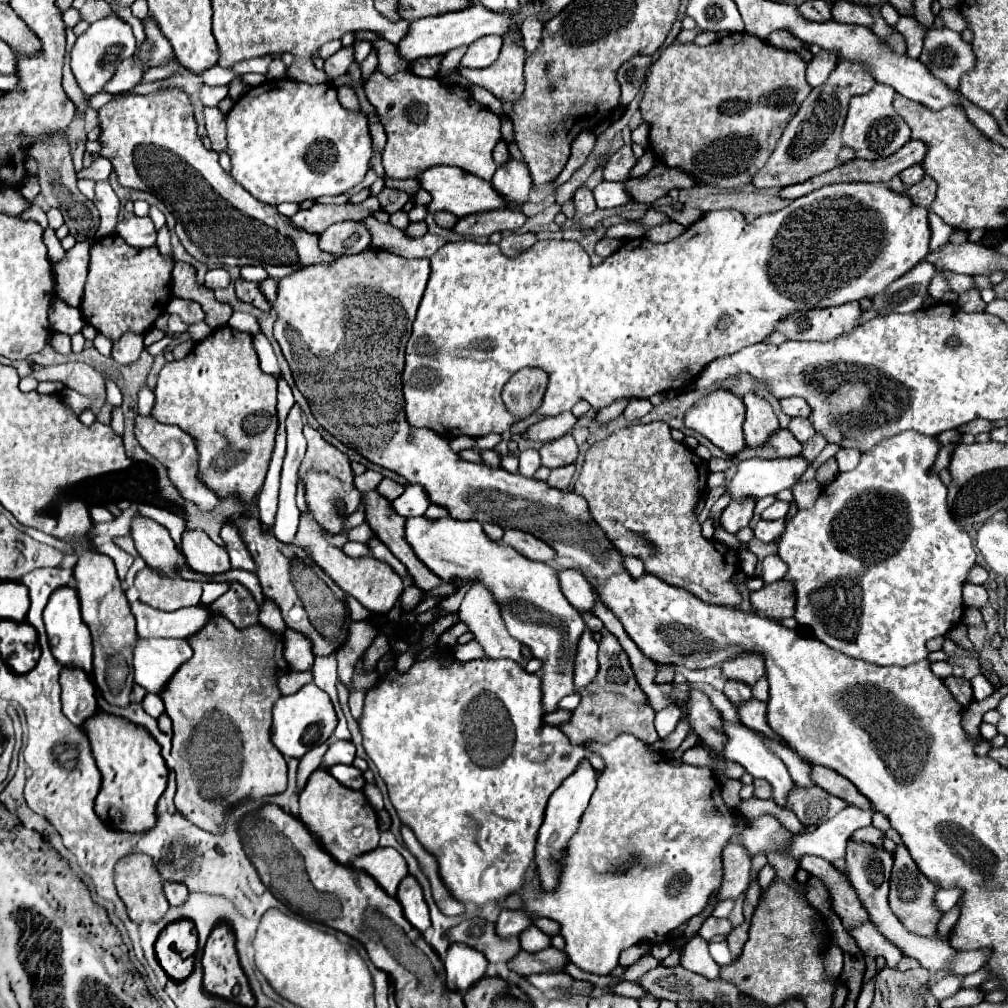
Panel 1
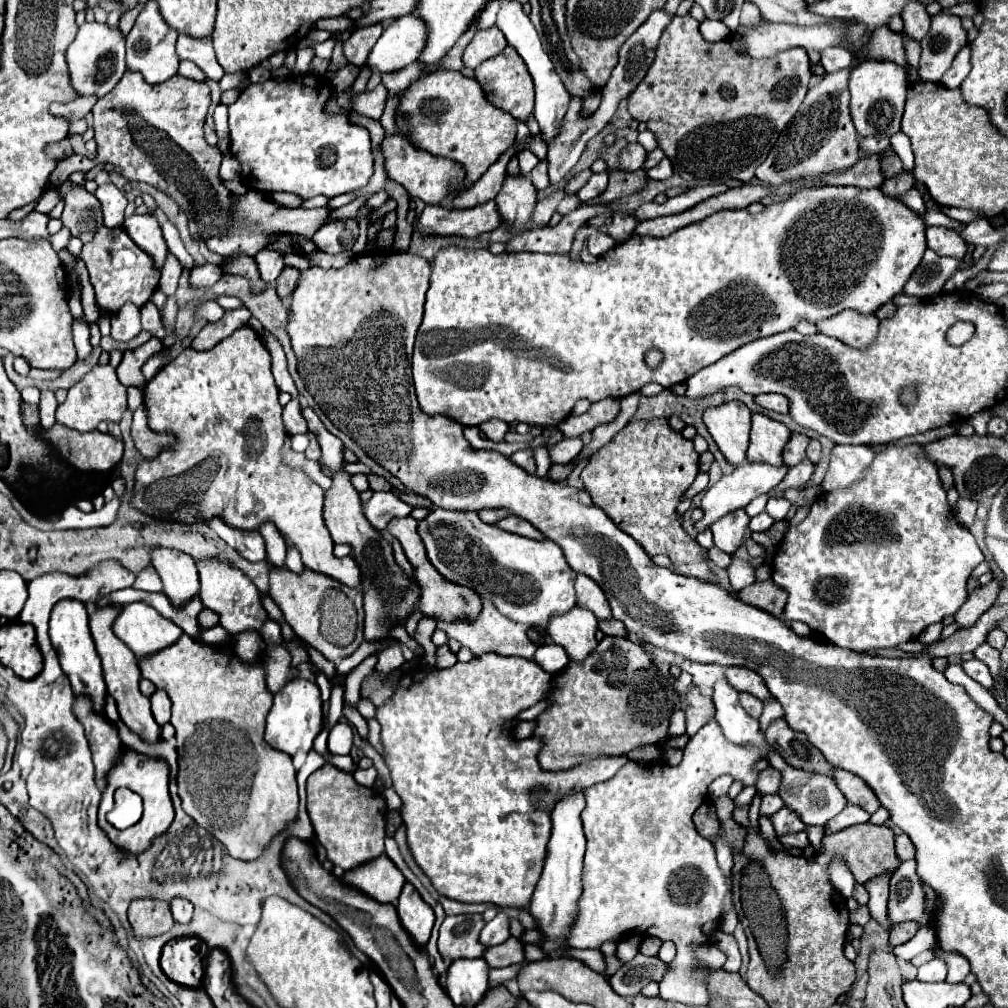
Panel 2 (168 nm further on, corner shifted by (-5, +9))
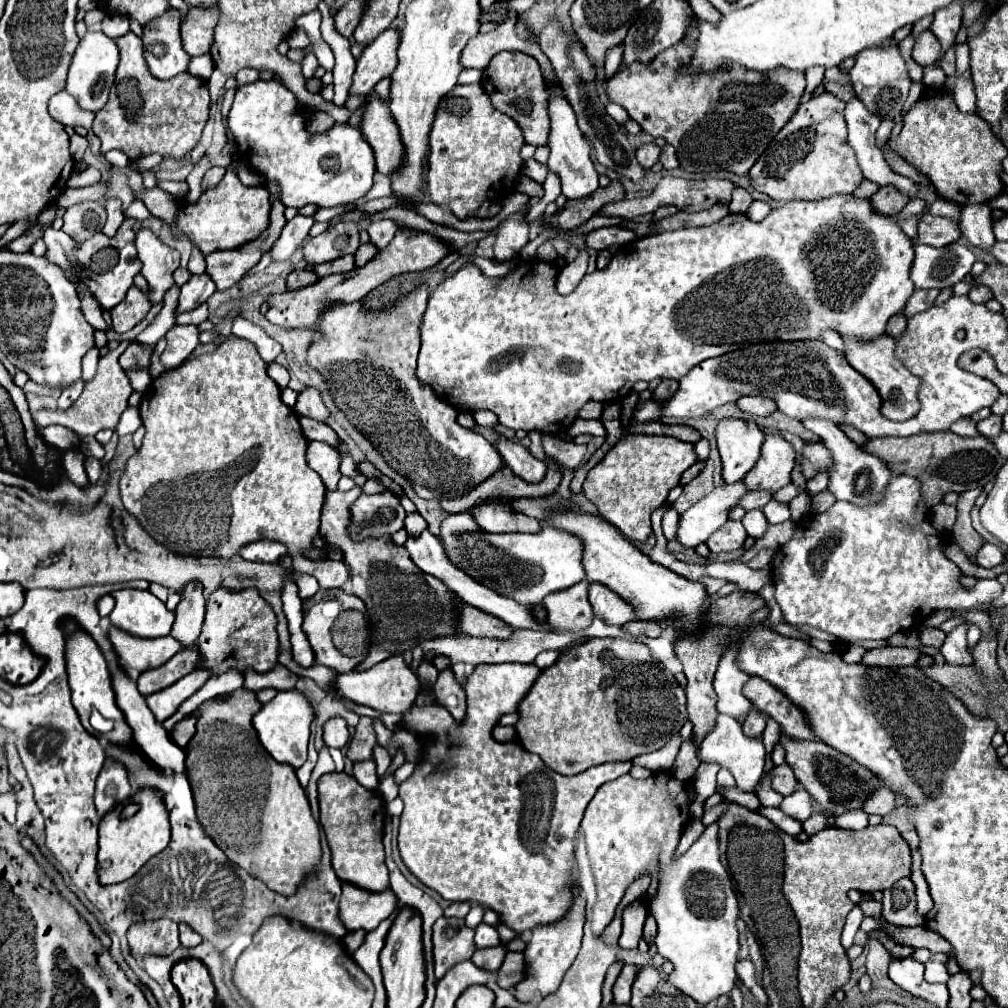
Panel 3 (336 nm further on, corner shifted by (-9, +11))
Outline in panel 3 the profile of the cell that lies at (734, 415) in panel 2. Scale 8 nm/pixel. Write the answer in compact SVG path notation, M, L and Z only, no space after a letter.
M725 419L717 425L717 445L725 483L743 481L761 455L765 433L753 421Z

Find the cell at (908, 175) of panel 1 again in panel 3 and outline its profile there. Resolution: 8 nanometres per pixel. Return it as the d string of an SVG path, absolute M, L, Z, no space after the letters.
M881 187L873 197L871 197L871 207L875 213L881 215L897 215L905 205L909 203L909 197L899 193L895 187Z

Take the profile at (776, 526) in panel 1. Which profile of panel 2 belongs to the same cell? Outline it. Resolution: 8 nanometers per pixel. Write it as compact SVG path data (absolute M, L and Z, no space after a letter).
M763 511L763 513L759 513L757 517L751 519L749 527L751 527L751 531L767 531L773 523L775 523L775 519Z

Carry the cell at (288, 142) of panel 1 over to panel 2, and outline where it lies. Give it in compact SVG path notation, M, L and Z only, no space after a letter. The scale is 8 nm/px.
M305 73L299 77L285 77L283 81L267 79L253 83L241 91L239 99L229 105L229 129L231 129L231 153L241 163L243 183L251 183L261 193L287 191L301 195L303 199L315 195L335 197L351 193L367 185L373 175L373 153L369 131L363 125L353 125L349 113L329 113L327 103L333 95L325 77Z

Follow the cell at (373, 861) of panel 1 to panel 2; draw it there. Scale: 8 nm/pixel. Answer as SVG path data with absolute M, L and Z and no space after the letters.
M383 853L383 857L377 857L377 861L371 861L371 865L361 865L359 869L345 871L343 881L381 903L395 903L405 877L387 857L387 853Z

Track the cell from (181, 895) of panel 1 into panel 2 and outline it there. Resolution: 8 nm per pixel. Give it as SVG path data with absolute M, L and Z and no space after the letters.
M173 897L171 899L171 911L173 911L175 921L187 923L191 919L191 915L193 915L193 905L189 905L189 901L183 899L183 897Z

